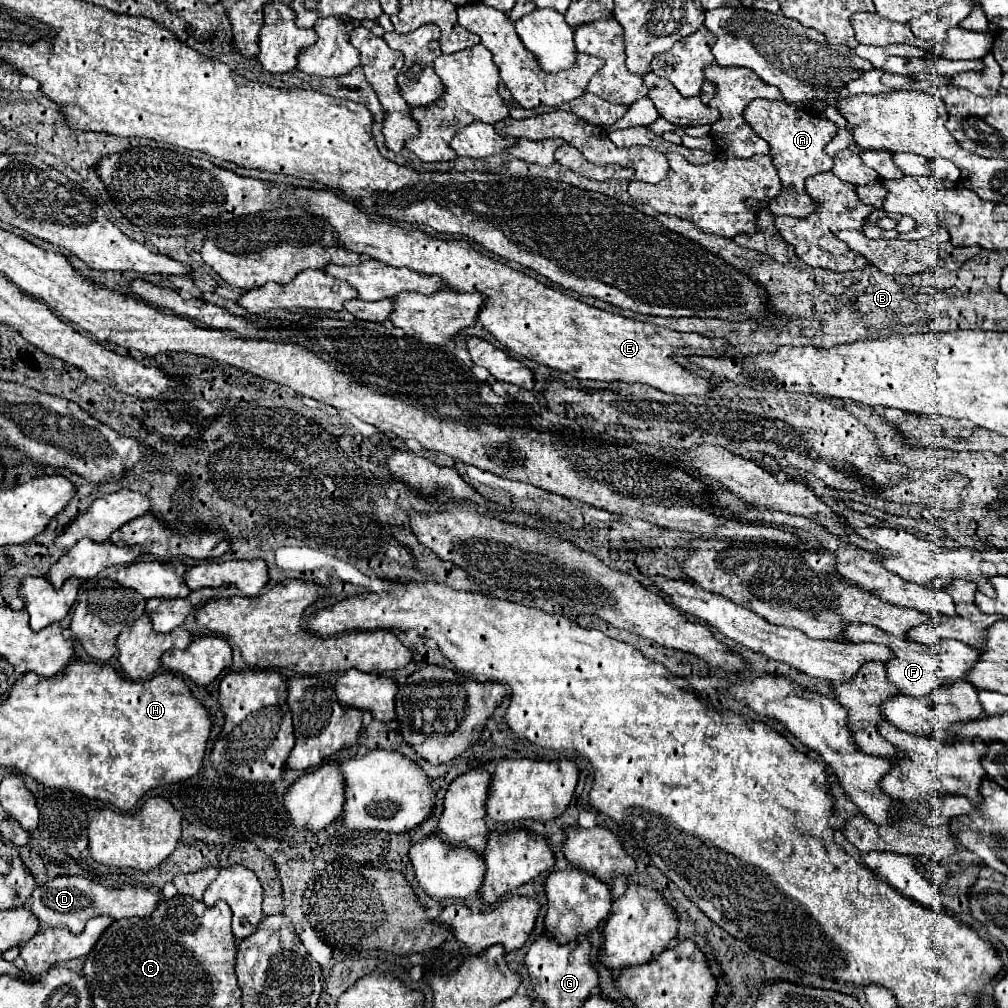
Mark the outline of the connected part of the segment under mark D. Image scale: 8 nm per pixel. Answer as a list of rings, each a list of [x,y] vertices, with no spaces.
[[[58,875],[48,883],[38,885],[30,897],[30,911],[40,921],[40,927],[68,927],[72,933],[80,933],[88,919],[98,915],[108,915],[112,919],[122,917],[148,917],[156,903],[160,901],[158,887],[126,887],[126,889],[108,889],[80,875]]]

